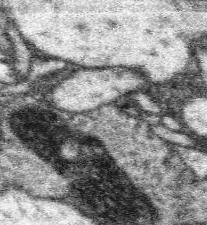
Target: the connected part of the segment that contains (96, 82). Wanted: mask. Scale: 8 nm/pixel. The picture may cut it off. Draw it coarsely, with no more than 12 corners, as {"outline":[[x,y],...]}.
{"outline":[[80,67],[44,94],[87,113],[151,86],[131,69]]}

